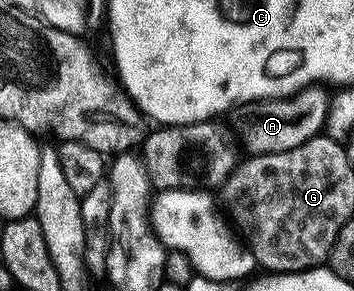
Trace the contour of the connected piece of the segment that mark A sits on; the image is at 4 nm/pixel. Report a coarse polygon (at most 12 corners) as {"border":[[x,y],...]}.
{"border":[[305,86],[240,107],[248,153],[287,152],[318,137],[331,94]]}

